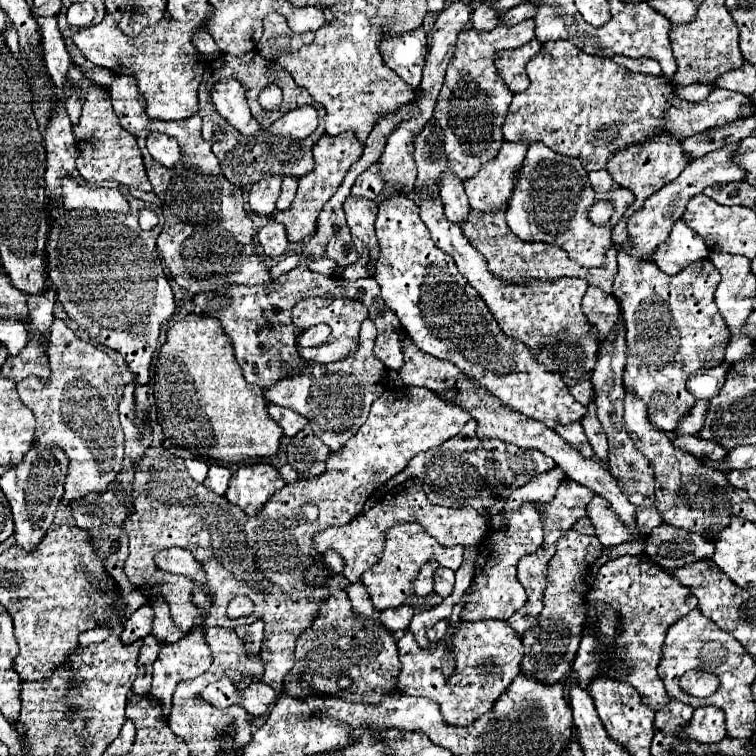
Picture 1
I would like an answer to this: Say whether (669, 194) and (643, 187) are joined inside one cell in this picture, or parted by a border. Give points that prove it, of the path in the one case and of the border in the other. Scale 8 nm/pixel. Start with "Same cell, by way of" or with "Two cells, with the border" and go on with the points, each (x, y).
Two cells, with the border (628, 224), (628, 219), (635, 212), (643, 208), (645, 200), (649, 196), (661, 190), (667, 182), (675, 180), (692, 162)

